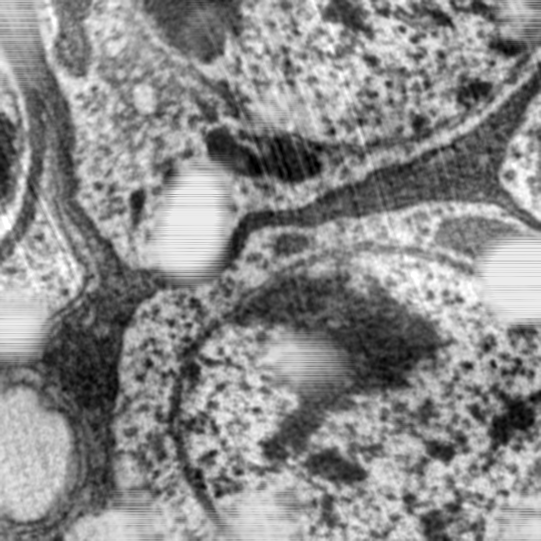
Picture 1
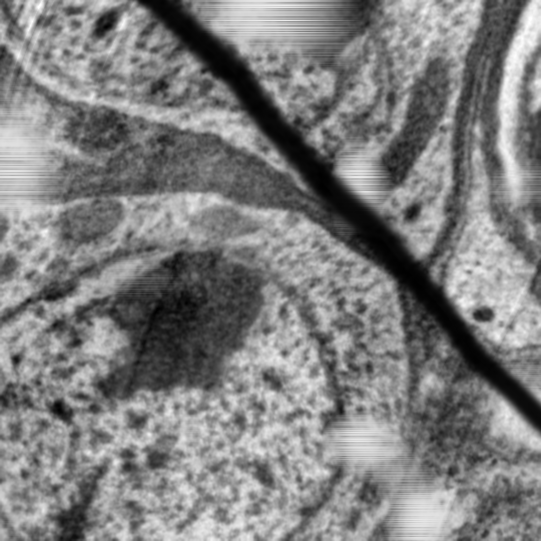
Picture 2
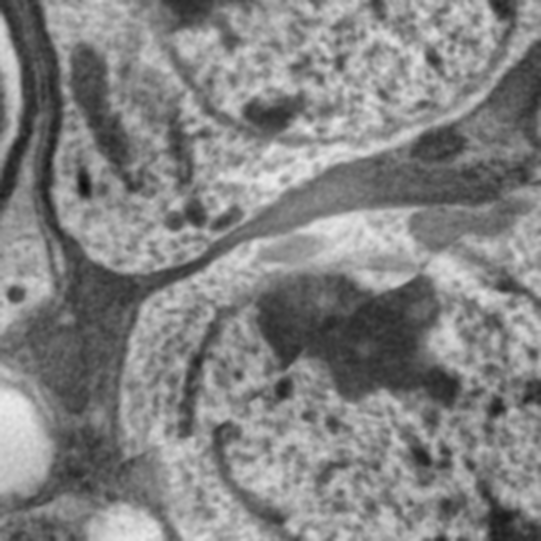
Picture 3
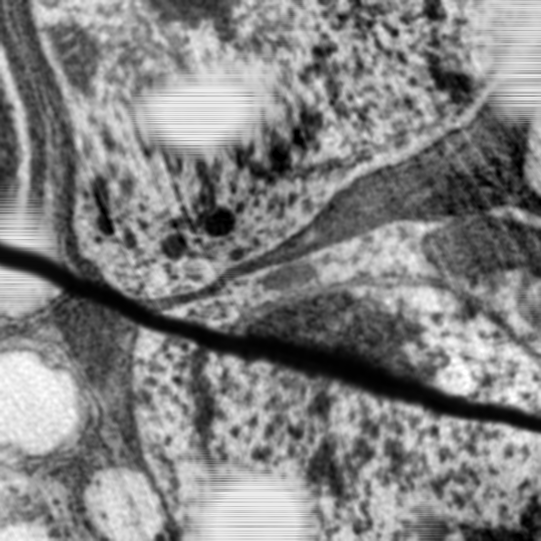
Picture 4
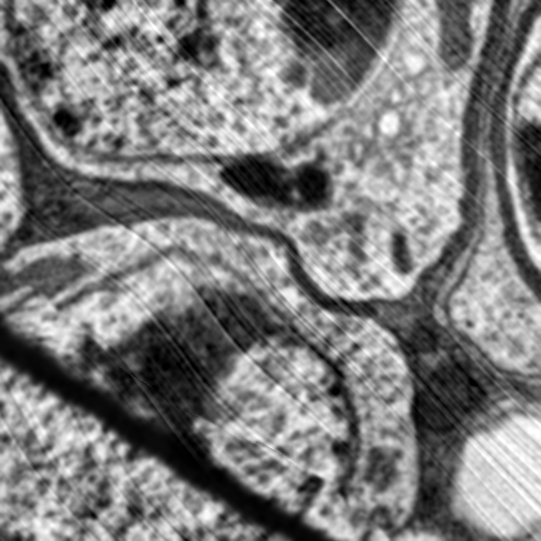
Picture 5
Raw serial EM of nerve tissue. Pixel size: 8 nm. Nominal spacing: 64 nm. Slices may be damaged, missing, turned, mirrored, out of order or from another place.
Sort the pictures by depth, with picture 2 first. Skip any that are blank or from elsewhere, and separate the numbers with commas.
2, 3, 4, 1, 5

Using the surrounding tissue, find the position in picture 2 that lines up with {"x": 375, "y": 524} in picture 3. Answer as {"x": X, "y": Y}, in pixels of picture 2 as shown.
{"x": 216, "y": 528}

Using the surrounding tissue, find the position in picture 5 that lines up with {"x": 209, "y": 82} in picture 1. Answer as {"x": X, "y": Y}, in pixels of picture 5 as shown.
{"x": 323, "y": 125}

